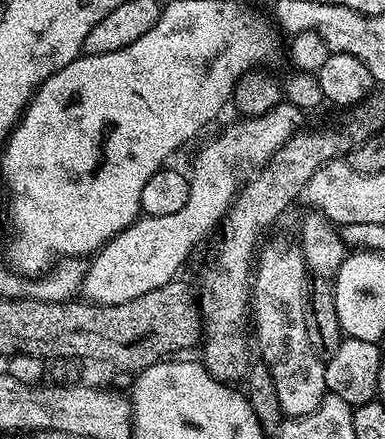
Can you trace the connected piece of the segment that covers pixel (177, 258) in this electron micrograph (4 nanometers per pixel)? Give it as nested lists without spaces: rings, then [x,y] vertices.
[[[282,103],[267,111],[267,115],[238,120],[238,125],[229,125],[218,137],[211,138],[193,161],[187,204],[180,211],[166,217],[138,216],[132,225],[92,254],[79,286],[84,300],[95,305],[118,305],[174,281],[193,248],[220,226],[242,184],[241,165],[266,165],[271,155],[302,128],[301,117],[302,110],[292,103]]]

